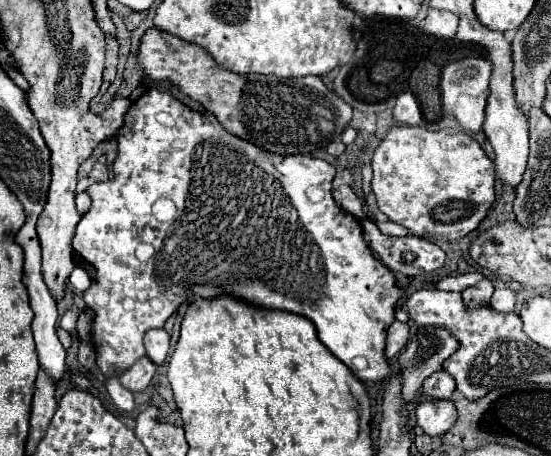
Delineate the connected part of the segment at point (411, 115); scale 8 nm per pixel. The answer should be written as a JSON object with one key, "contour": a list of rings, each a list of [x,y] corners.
{"contour":[[[409,92],[399,94],[397,104],[393,108],[393,120],[399,124],[407,124],[407,126],[417,126],[421,122],[421,112],[413,94]]]}

